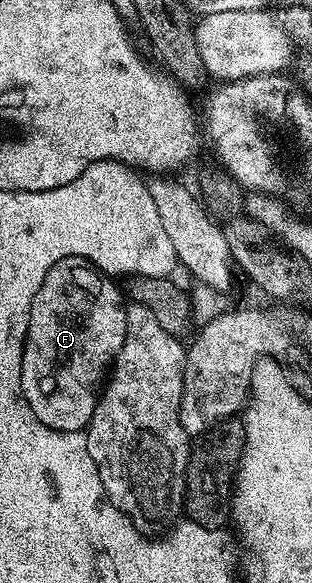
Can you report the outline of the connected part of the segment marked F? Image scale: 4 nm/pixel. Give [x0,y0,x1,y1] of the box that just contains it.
[22,255,127,432]

